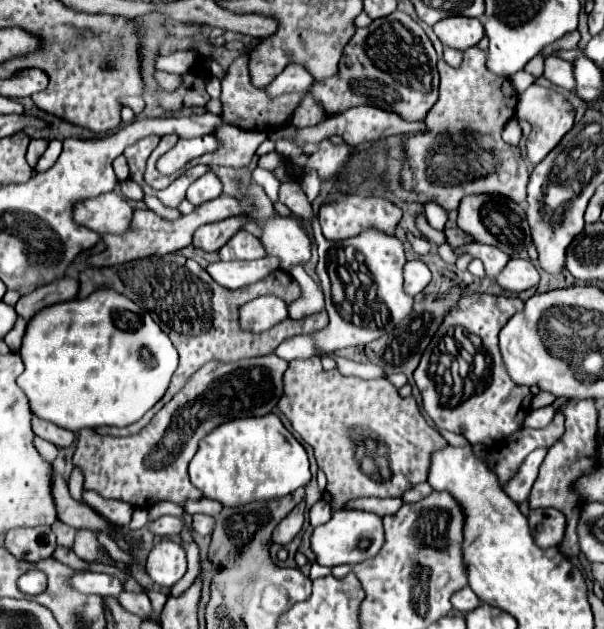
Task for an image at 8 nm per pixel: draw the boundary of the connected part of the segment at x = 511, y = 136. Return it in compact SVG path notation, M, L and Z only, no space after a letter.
M510 120L506 125L504 125L504 131L502 131L502 139L516 145L522 137L522 131L520 131L520 126L516 120Z

